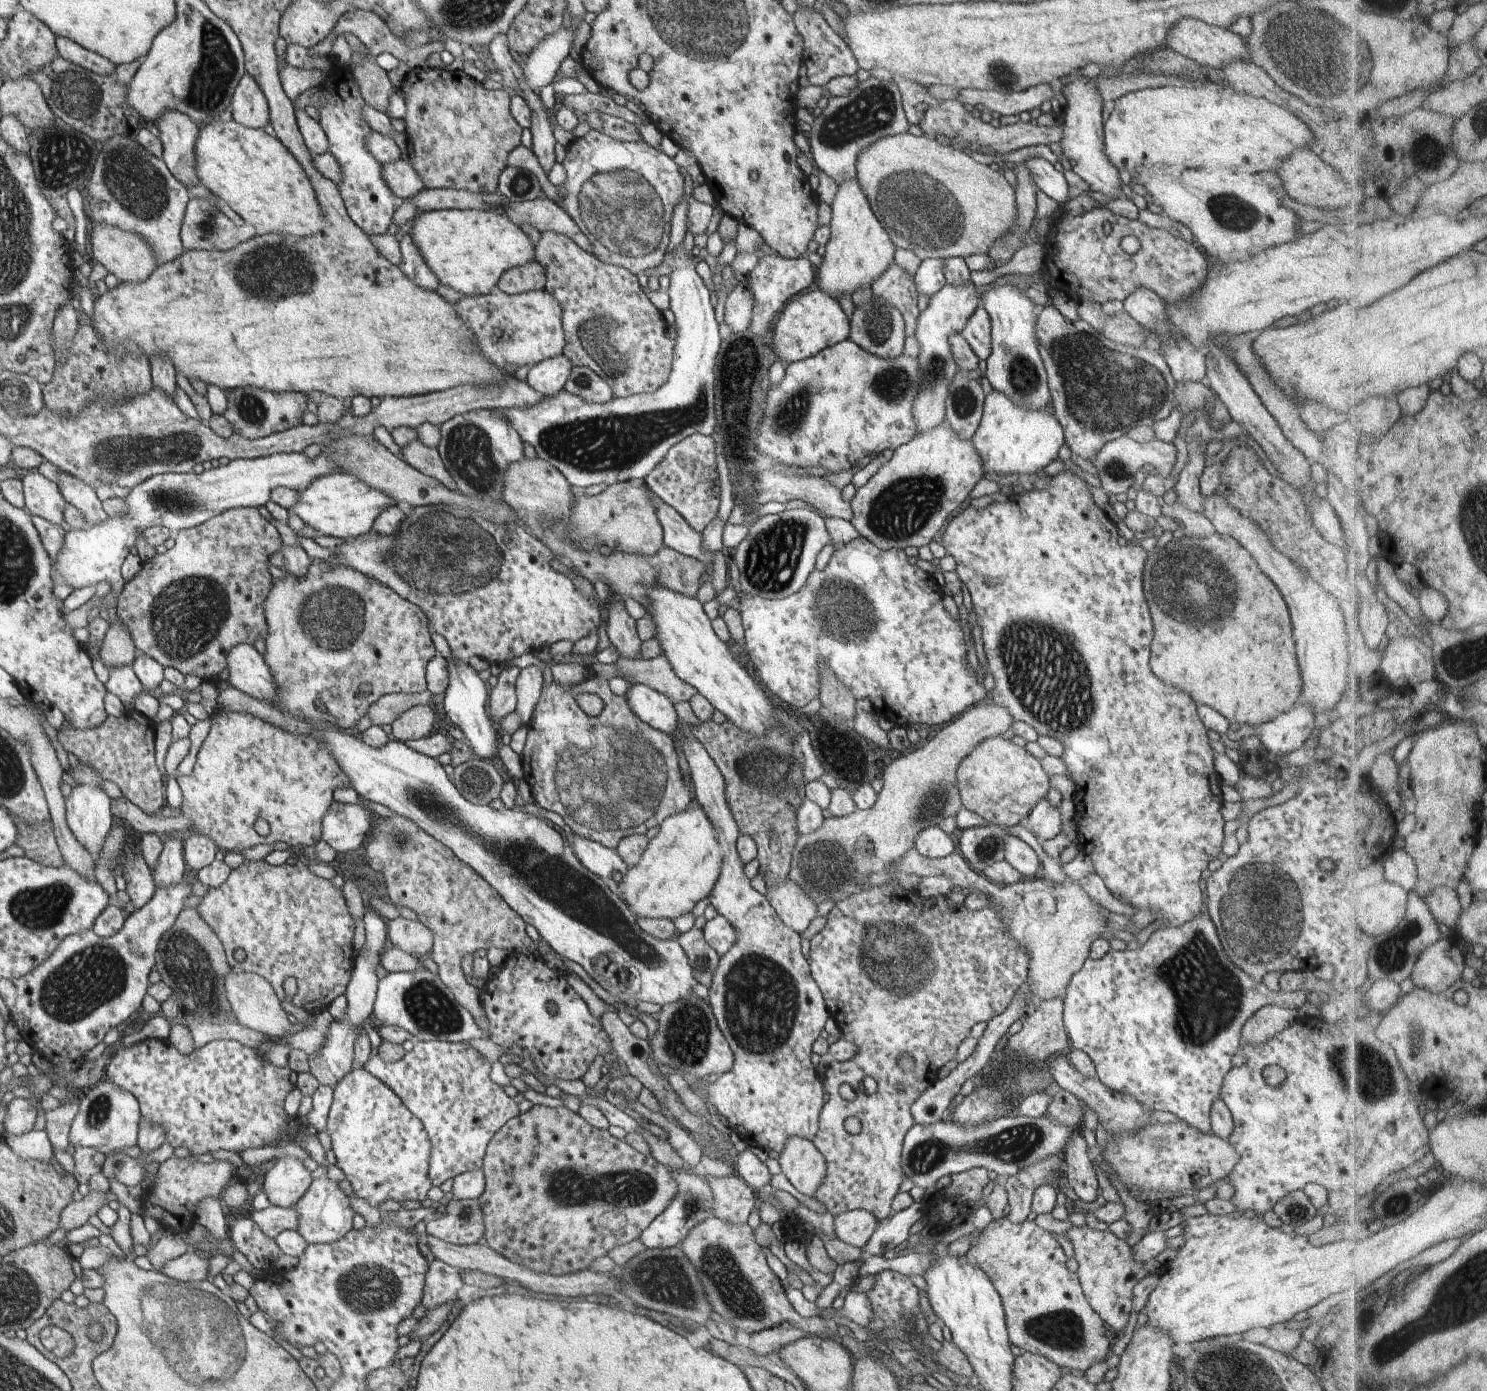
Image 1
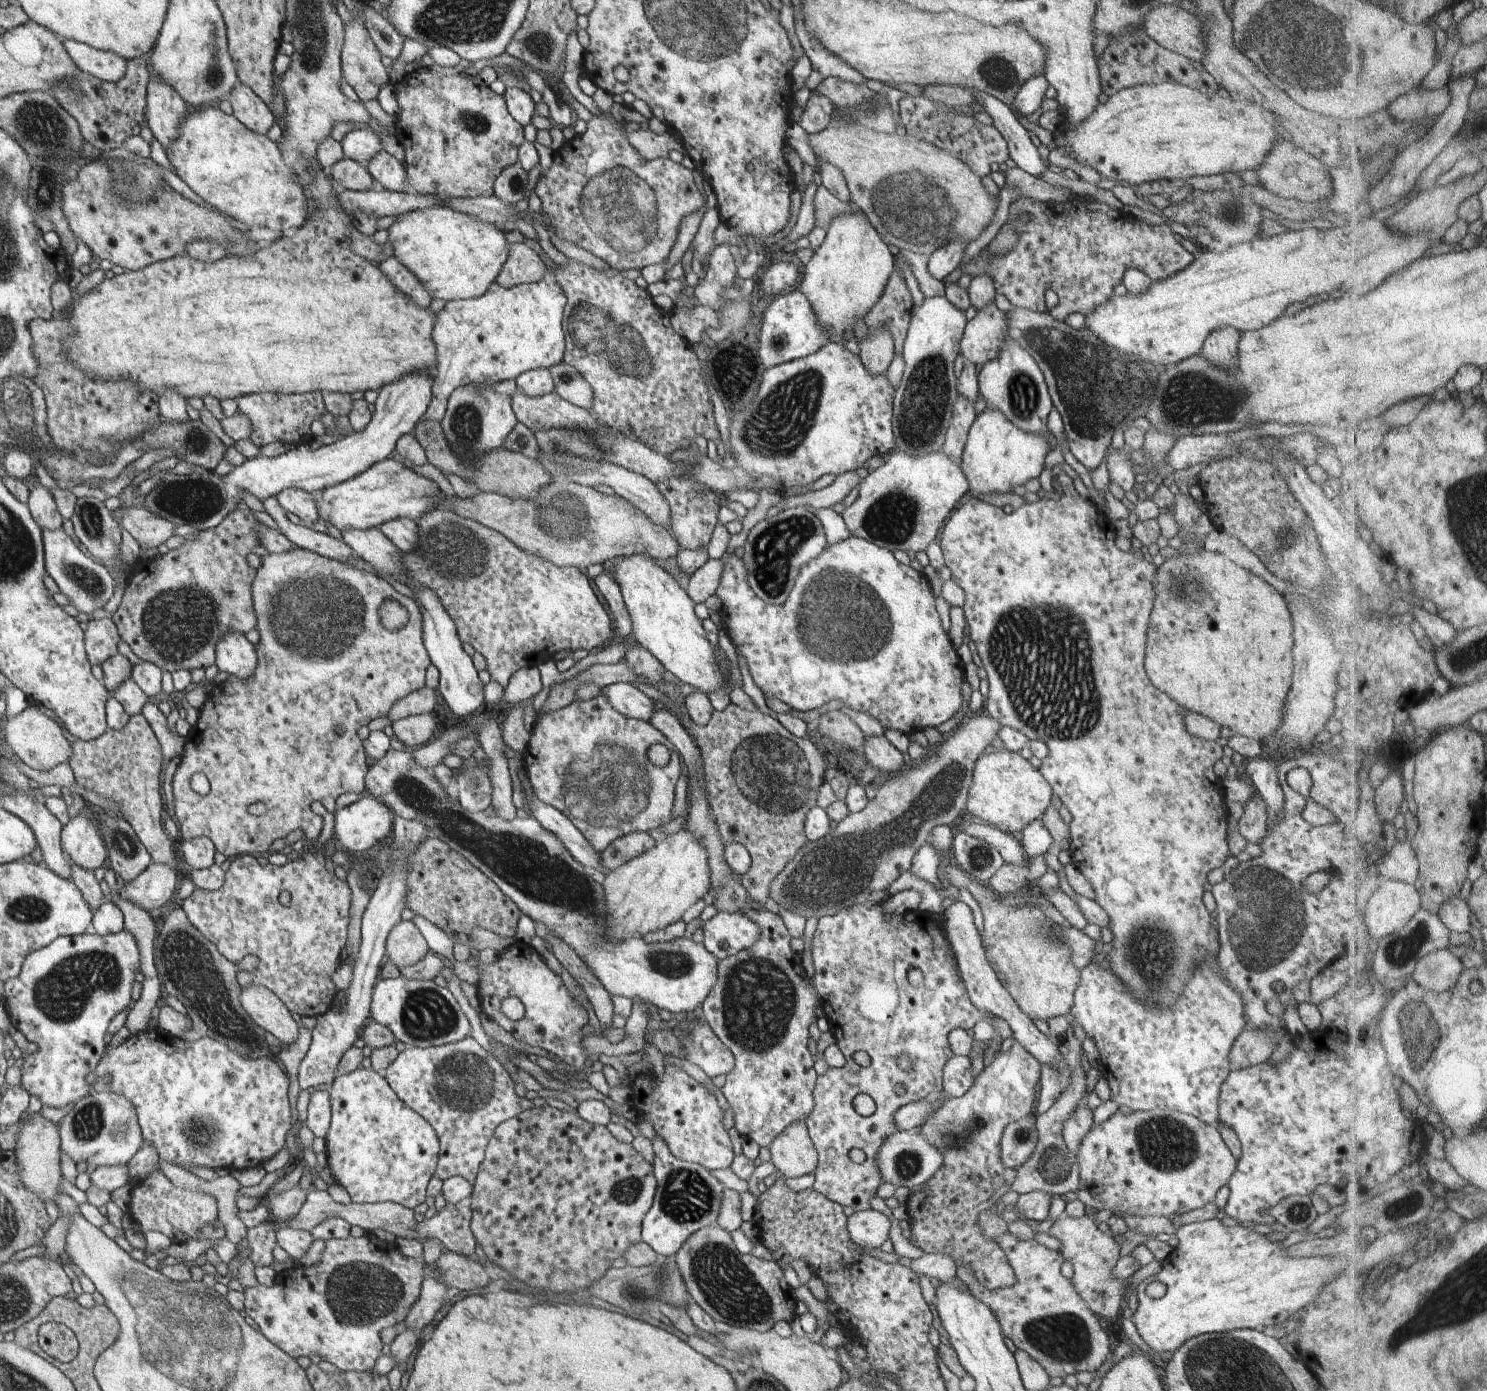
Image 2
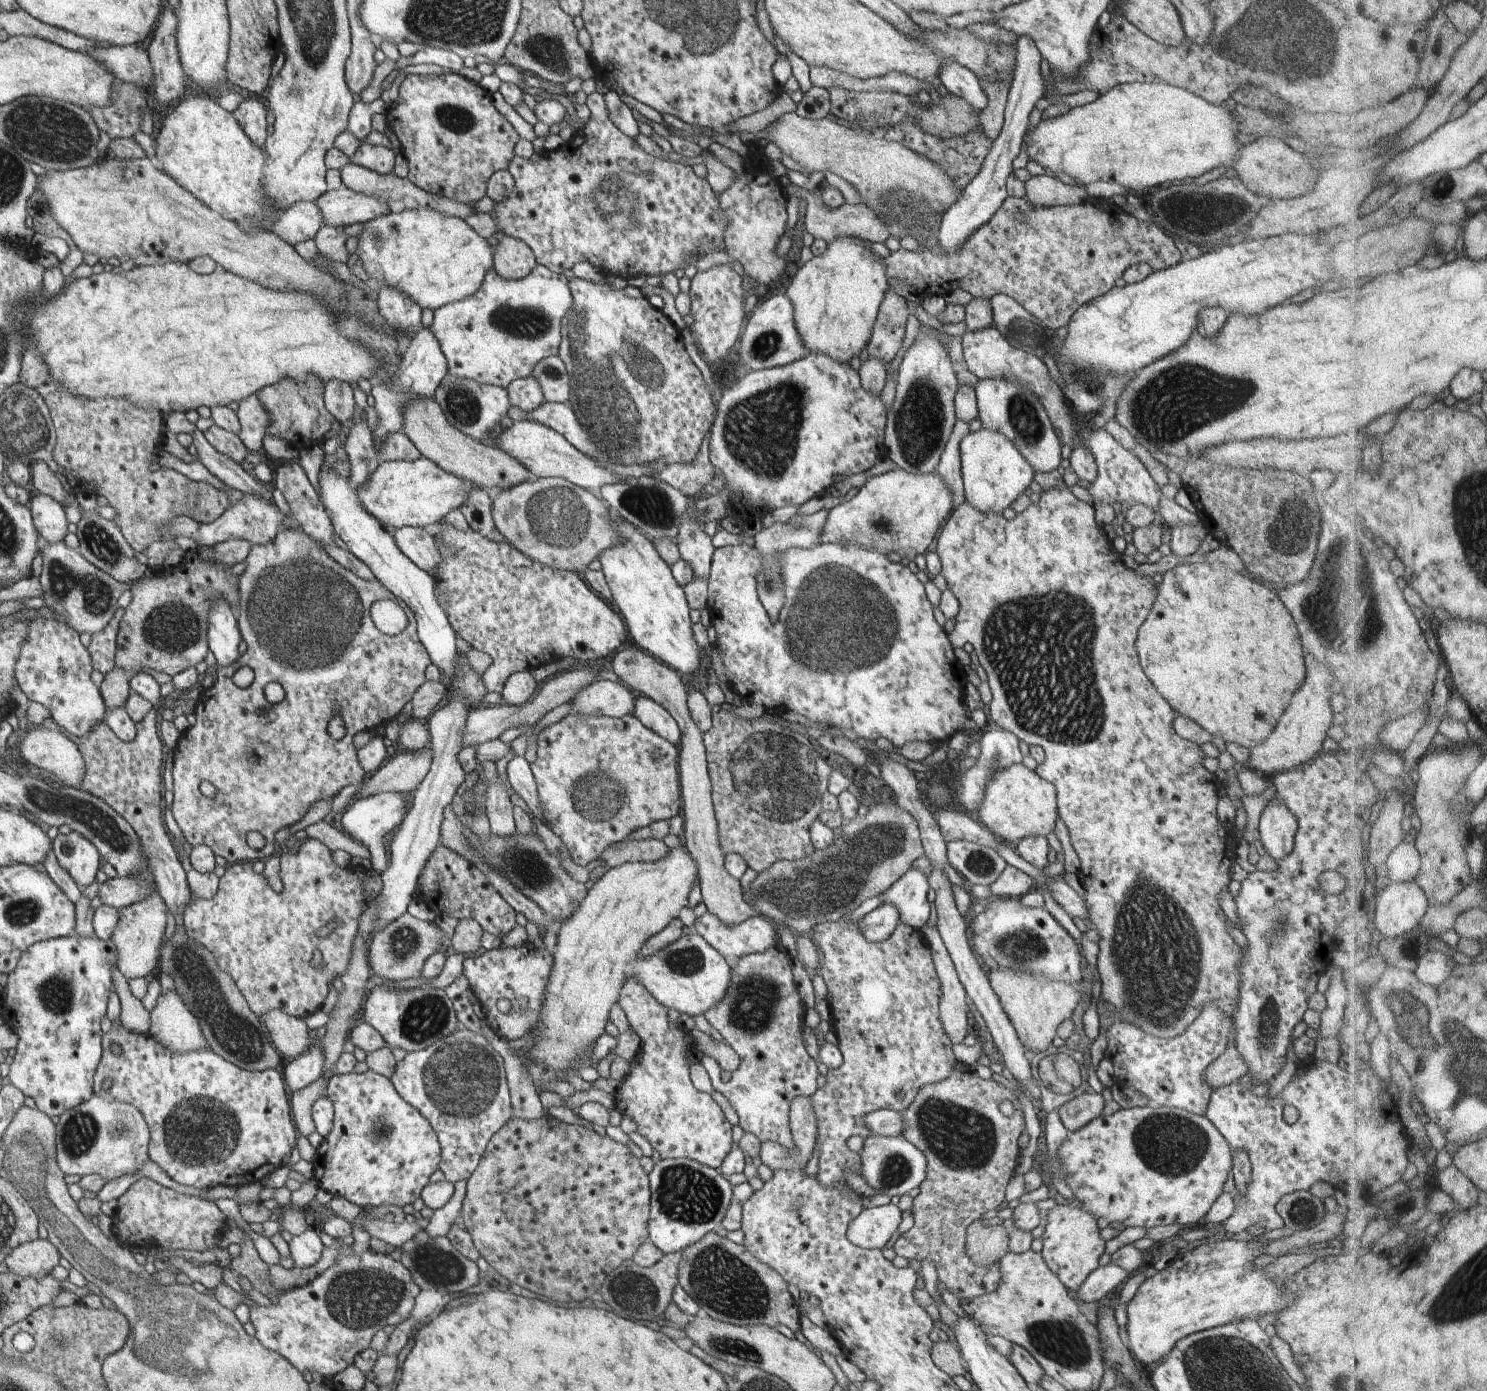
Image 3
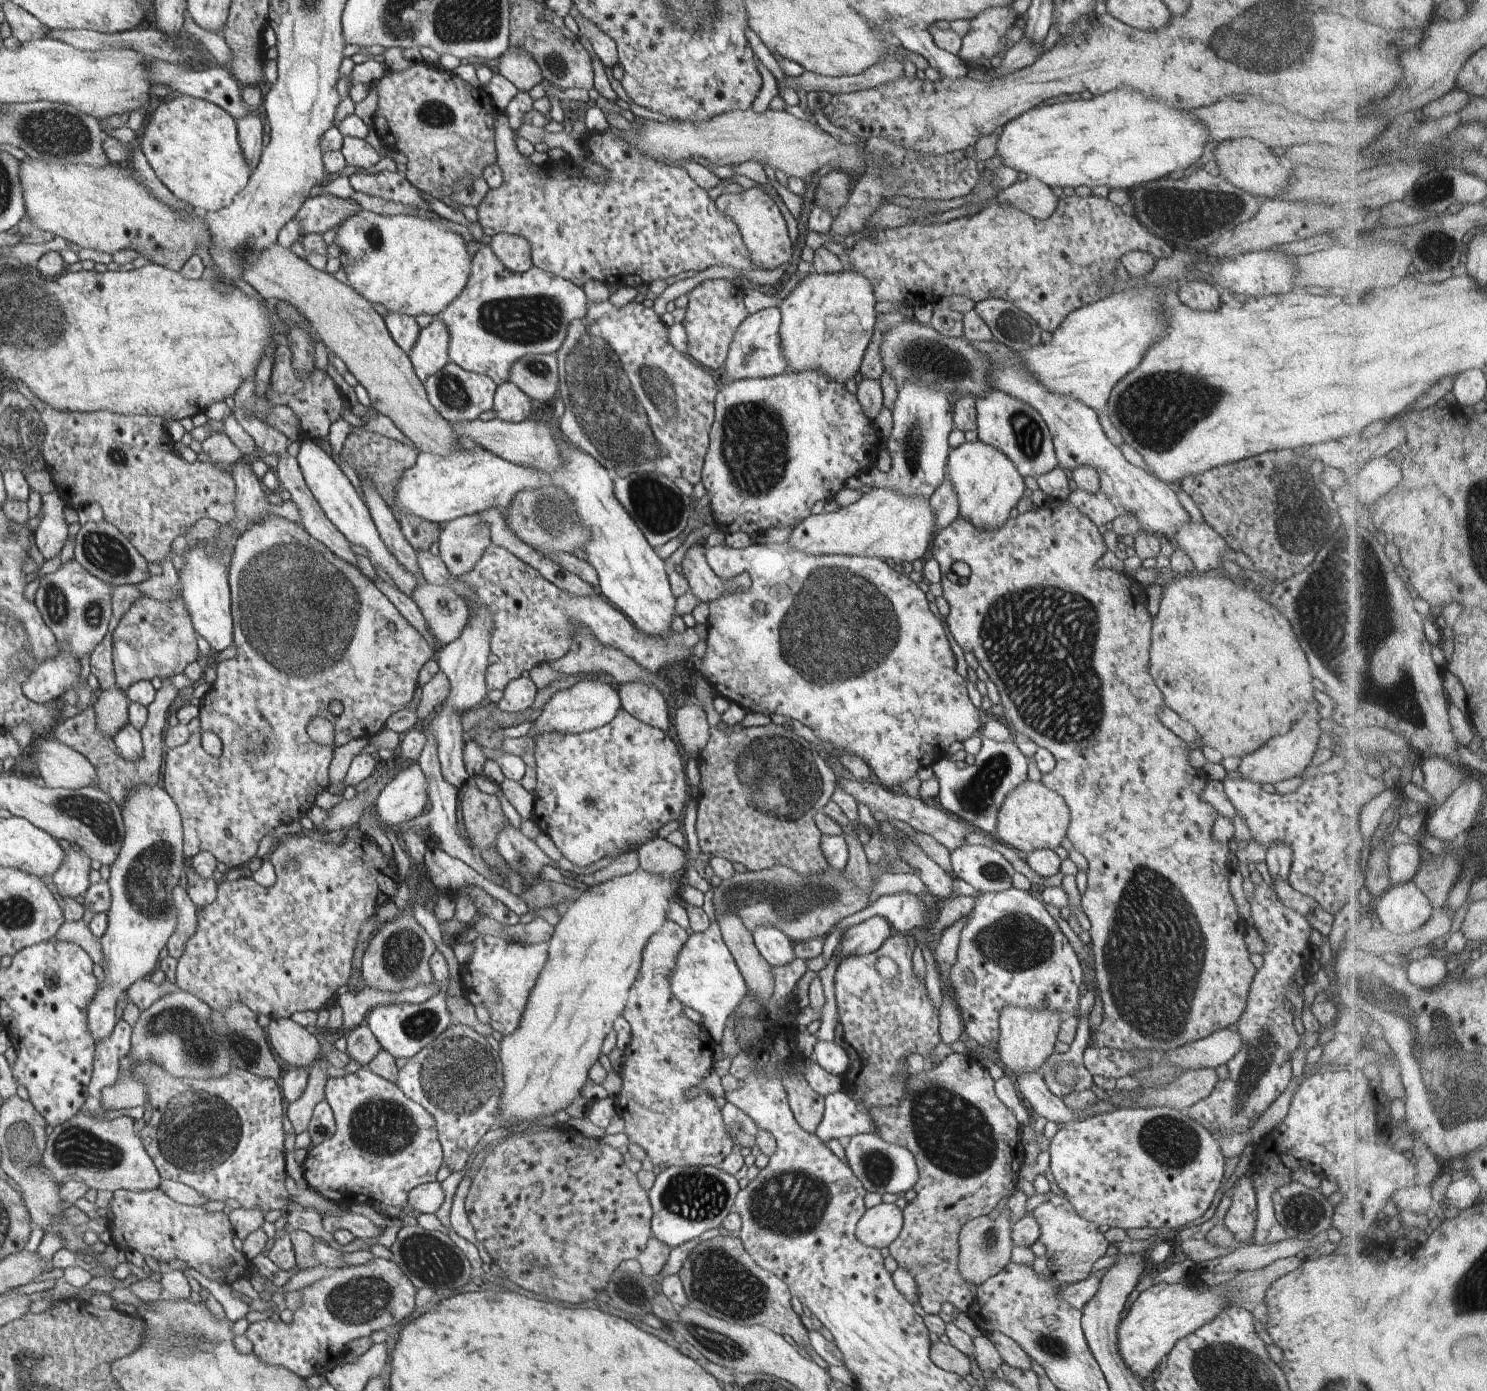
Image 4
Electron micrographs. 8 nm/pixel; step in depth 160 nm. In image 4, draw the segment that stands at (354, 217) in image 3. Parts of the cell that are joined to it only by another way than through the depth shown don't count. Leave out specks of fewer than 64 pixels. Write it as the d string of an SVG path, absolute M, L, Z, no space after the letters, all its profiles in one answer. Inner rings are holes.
M321 194L306 199L295 219L300 223L301 232L305 235L322 235L327 230L333 230L358 209L362 209L361 206L351 198L342 199L331 194Z

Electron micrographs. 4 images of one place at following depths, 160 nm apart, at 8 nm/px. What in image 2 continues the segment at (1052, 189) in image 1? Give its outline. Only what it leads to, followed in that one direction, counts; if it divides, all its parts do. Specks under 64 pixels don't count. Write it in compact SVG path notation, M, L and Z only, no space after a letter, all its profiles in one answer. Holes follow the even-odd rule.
M974 90L974 96L978 103L982 105L985 112L994 121L993 126L1004 136L1010 159L1012 159L1021 170L1027 174L1042 178L1042 173L1048 170L1044 164L1038 148L1032 144L1028 131L1022 127L1016 115L1008 108L1004 102L1000 102L993 95L986 94L982 90Z

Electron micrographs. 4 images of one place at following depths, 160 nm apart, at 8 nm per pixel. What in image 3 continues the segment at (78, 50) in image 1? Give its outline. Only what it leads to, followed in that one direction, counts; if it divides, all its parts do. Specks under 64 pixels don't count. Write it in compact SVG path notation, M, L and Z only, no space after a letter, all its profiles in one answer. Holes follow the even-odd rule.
M146 44L124 47L96 46L92 52L86 54L100 62L118 82L132 82L142 88L145 86L146 89L154 86L154 71Z

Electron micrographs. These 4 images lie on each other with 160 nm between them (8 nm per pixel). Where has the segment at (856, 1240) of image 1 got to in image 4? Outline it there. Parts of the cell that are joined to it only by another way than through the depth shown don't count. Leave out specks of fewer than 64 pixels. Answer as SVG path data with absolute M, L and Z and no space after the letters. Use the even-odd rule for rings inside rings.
M881 1203L868 1209L858 1220L854 1236L866 1247L882 1249L898 1238L902 1226L903 1210L896 1204Z

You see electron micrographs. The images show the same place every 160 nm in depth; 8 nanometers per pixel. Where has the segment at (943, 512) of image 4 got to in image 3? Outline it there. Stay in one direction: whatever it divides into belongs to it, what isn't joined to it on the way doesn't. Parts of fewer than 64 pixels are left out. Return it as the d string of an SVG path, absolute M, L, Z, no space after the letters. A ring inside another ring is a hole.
M956 420L937 467L937 472L940 474L944 486L952 492L953 509L958 508L966 501L961 472L960 442L969 433L970 423L964 422L964 420Z

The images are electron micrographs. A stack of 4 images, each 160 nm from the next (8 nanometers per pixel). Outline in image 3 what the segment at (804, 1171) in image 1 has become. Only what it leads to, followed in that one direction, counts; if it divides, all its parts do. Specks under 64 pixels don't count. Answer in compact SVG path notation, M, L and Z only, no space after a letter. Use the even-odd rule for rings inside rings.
M798 1096L792 1102L789 1126L794 1148L784 1148L782 1144L768 1140L761 1142L762 1164L774 1172L802 1171L813 1156L818 1122L810 1096Z

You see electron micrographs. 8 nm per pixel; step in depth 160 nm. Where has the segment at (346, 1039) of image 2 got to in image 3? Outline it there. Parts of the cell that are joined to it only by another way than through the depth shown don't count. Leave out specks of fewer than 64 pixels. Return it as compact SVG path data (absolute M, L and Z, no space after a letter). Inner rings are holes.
M460 653L456 678L449 686L450 698L446 706L438 708L426 722L430 732L429 747L432 748L432 766L426 777L419 782L418 789L414 793L414 804L406 814L405 820L399 826L398 832L390 843L390 866L381 870L381 882L383 884L379 896L375 899L377 918L373 921L372 935L378 934L386 926L392 924L396 918L405 914L410 906L417 890L417 882L420 874L433 855L434 850L441 845L440 830L444 820L444 810L453 802L454 795L464 782L464 770L458 762L458 754L462 748L462 730L466 726L471 709L481 705L487 690L484 687L482 676L470 670L470 664L466 657ZM327 1028L317 1029L318 1034L314 1038L314 1048L308 1048L301 1056L288 1061L284 1066L287 1089L294 1093L296 1090L303 1090L306 1086L313 1084L324 1075L324 1054L320 1050L322 1038Z

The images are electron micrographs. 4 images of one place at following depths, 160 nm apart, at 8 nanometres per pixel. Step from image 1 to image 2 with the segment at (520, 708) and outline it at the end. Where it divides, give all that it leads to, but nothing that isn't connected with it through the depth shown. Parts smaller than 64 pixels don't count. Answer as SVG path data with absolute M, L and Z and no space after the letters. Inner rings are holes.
M527 667L518 670L504 687L504 700L518 705L535 697L542 690L538 667Z

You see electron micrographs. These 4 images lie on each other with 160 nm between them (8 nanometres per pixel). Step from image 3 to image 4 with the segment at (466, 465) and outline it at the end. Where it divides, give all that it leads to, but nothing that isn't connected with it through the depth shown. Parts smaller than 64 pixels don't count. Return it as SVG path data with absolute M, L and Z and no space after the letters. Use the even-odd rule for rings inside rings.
M26 157L20 162L20 184L26 204L26 214L36 228L53 232L68 242L77 244L81 249L93 249L110 255L131 249L152 263L166 269L181 271L196 249L211 245L210 232L204 224L203 213L199 210L182 214L156 198L138 178L132 176L132 170L125 164L109 163L104 168L93 168L86 164L62 165L57 161L43 161ZM278 242L271 245L266 252L262 252L262 255L263 258L259 262L250 260L253 262L252 266L249 266L243 273L243 280L255 288L266 302L280 300L293 304L298 312L305 316L307 322L316 328L319 340L346 364L347 370L352 372L356 380L366 388L370 398L370 406L379 414L390 418L396 428L411 440L416 450L425 453L438 453L440 456L446 456L452 451L456 451L458 448L456 446L457 439L460 437L455 434L450 422L429 401L424 382L417 375L410 357L393 339L389 333L388 325L385 323L385 318L372 307L371 302L358 294L350 285L335 279L334 274L331 275L326 271L312 267L308 261L300 259L290 249L282 248Z

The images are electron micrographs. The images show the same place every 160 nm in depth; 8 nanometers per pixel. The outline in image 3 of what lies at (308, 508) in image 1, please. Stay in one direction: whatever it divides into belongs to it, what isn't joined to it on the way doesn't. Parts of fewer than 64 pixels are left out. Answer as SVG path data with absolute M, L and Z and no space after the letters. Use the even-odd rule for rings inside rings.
M422 457L416 461L382 461L374 470L373 476L366 480L366 484L358 486L358 500L362 502L362 506L368 510L376 520L381 522L382 526L393 529L403 528L406 526L426 528L426 526L434 523L442 523L448 512L454 508L460 509L468 499L468 490L473 484L468 480L462 480L458 476L452 476L448 472L444 472L440 466L434 464L432 460Z

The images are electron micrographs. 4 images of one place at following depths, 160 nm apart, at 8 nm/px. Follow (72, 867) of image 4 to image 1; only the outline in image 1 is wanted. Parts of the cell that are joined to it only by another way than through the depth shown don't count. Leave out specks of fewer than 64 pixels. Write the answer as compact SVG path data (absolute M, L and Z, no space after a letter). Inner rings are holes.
M79 763L78 766L69 770L75 782L71 786L72 793L65 802L66 820L76 841L80 842L86 851L96 858L102 852L102 846L106 843L110 828L113 828L112 798L102 789L104 778L90 764Z

